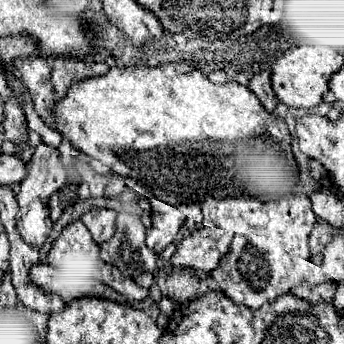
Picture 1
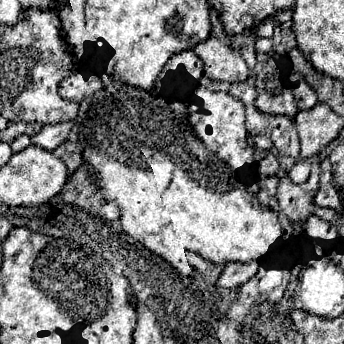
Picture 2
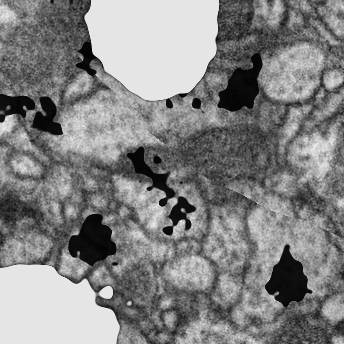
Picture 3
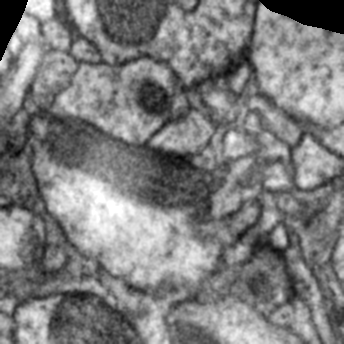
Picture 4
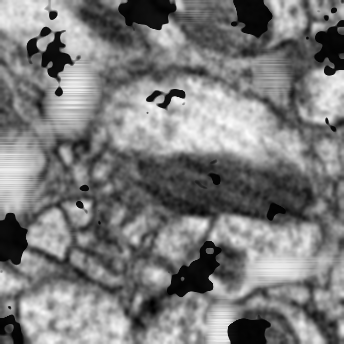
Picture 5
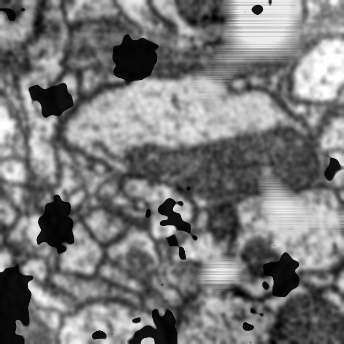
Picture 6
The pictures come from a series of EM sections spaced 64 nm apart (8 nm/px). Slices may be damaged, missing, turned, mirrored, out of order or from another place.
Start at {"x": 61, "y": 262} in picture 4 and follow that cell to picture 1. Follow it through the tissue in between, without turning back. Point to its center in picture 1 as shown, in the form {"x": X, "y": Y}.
{"x": 261, "y": 87}

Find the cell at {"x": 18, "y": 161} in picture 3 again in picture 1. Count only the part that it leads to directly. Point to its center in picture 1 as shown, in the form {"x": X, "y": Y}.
{"x": 9, "y": 170}

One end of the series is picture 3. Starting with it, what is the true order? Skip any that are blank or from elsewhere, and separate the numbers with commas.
3, 2, 6, 1, 5, 4

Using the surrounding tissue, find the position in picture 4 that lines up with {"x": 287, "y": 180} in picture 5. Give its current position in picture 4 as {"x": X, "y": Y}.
{"x": 69, "y": 162}

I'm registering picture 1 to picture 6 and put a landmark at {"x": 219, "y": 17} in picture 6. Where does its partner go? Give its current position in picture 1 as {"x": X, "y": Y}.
{"x": 200, "y": 14}

